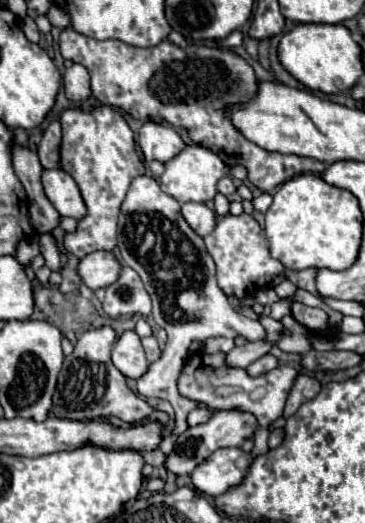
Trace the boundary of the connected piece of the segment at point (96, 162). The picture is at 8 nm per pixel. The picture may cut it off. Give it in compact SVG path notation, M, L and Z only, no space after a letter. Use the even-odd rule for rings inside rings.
M100 106L92 112L70 108L62 114L60 124L60 166L76 180L88 206L88 216L78 222L76 234L66 234L64 246L78 258L84 258L94 250L114 250L120 204L128 192L130 182L144 174L144 164L134 150L134 134L122 114L110 106Z

